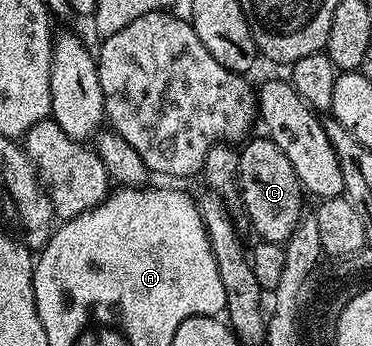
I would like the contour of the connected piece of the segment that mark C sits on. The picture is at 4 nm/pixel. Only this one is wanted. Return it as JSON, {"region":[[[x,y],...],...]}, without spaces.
{"region":[[[249,139],[239,149],[240,153],[240,199],[244,202],[247,223],[252,223],[261,241],[283,245],[294,234],[305,215],[306,193],[300,186],[300,179],[294,174],[294,166],[286,159],[286,154],[278,150],[272,140]]]}

